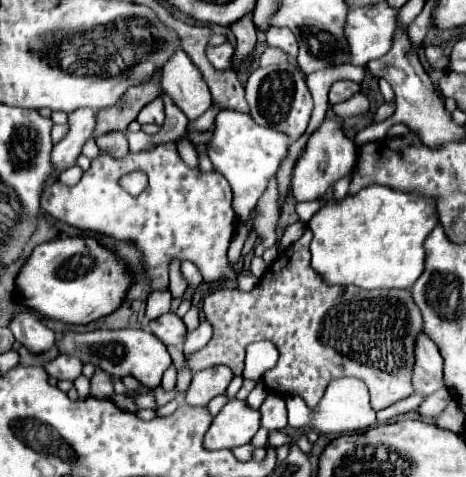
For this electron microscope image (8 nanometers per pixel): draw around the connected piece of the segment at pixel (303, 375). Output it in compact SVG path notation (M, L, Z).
M307 229L299 241L289 245L279 259L267 269L253 291L245 293L237 287L223 287L207 295L203 303L205 317L211 321L215 333L211 341L187 357L191 371L203 371L207 367L227 365L233 375L239 377L243 371L245 349L253 341L269 339L279 349L279 361L263 377L265 387L279 395L301 395L309 407L315 407L325 393L331 379L337 377L357 377L371 393L371 407L375 411L389 407L391 403L413 393L411 369L413 369L413 349L415 335L423 327L421 311L415 305L409 291L363 291L359 287L335 287L325 285L323 279L309 267L309 241L311 231Z

